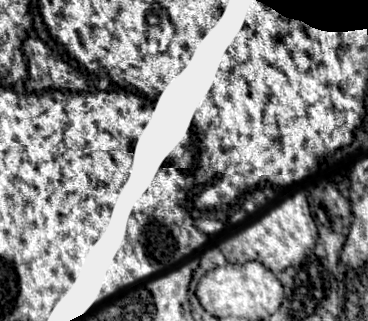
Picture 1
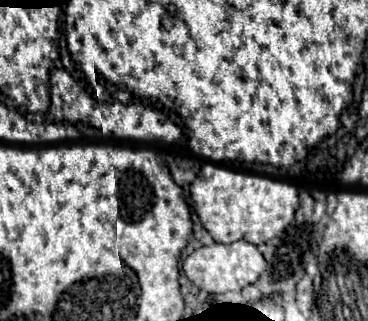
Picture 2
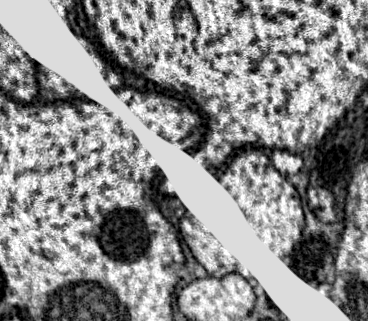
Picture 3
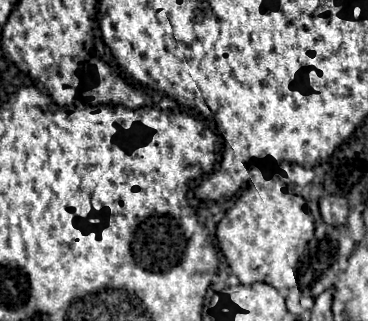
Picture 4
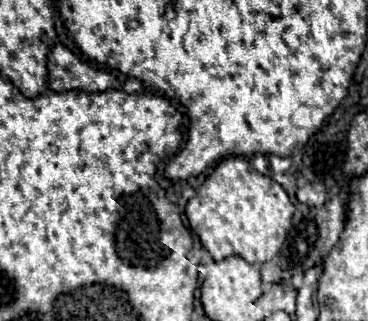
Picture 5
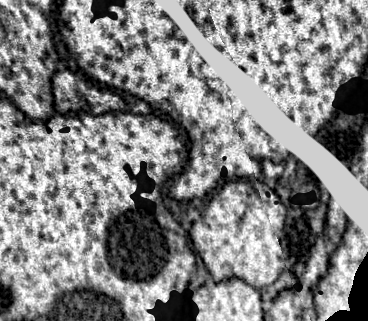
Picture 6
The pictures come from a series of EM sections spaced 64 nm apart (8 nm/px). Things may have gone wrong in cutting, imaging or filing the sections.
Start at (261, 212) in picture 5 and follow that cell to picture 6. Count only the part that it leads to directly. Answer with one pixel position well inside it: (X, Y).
(240, 234)

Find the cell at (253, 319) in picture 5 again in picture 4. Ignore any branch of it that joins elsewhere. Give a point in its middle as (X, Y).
(254, 312)

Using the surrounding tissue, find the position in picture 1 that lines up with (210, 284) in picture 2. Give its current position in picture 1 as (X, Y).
(226, 309)

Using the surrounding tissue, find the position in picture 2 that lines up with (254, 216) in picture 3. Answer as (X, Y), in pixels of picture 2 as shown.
(242, 203)

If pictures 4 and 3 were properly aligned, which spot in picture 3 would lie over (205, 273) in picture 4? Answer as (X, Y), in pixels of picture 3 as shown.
(175, 265)

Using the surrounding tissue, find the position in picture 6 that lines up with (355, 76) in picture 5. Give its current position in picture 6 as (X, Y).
(365, 66)

